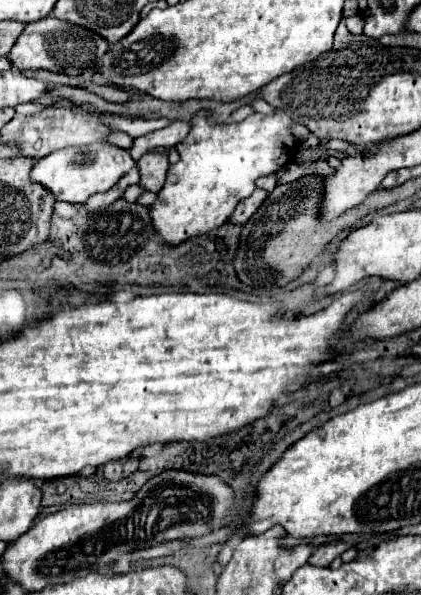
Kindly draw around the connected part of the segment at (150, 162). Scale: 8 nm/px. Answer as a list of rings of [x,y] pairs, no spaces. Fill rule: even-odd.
[[[147,152],[137,160],[137,166],[141,172],[139,186],[147,192],[159,192],[165,184],[165,176],[169,168],[167,156],[159,152]]]

